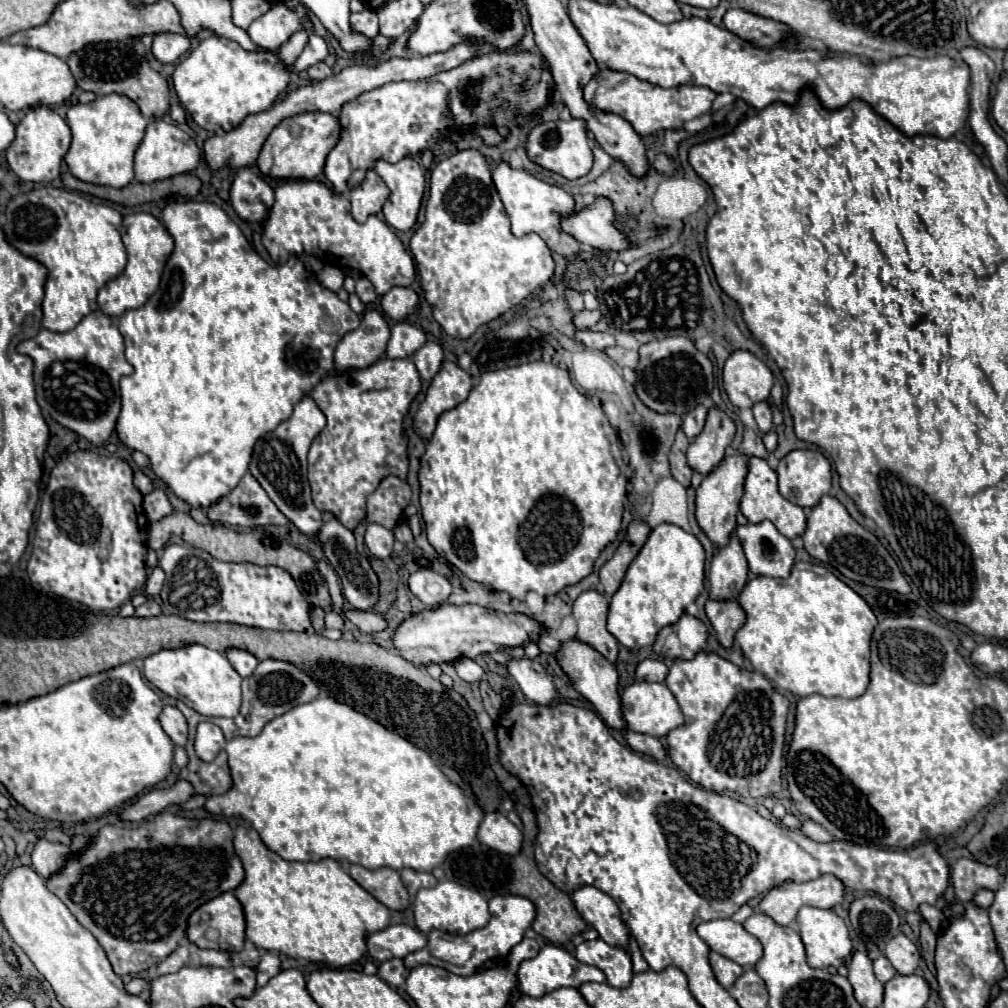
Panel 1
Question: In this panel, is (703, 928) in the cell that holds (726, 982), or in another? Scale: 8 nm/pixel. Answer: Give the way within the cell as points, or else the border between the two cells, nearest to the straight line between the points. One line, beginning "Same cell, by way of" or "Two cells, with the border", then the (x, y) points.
Two cells, with the border (711, 952), (720, 953), (720, 955), (724, 955), (724, 957), (735, 961), (746, 969)

